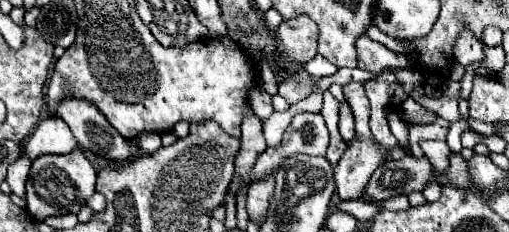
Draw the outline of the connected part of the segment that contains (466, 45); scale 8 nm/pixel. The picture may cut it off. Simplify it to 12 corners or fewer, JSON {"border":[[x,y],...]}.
{"border":[[462,33],[454,47],[460,65],[482,63],[482,43]]}

